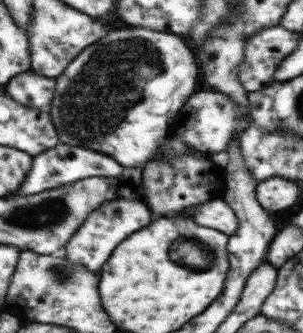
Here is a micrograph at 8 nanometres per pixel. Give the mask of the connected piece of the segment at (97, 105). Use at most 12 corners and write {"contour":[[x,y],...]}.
{"contour":[[109,32],[55,78],[60,142],[124,168],[200,89],[184,38]]}

